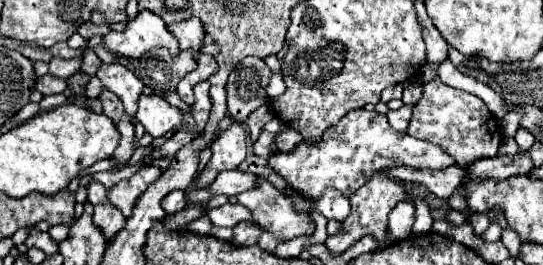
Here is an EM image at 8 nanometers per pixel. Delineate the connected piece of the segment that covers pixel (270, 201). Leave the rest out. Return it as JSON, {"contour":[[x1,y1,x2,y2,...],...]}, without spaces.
{"contour":[[258,177,258,185,250,191,244,191,238,197,238,203,250,209,254,221,264,225,264,229,272,229,276,237,294,239,298,235,314,233,314,221,308,213,294,211,292,201,282,195,272,183]]}

